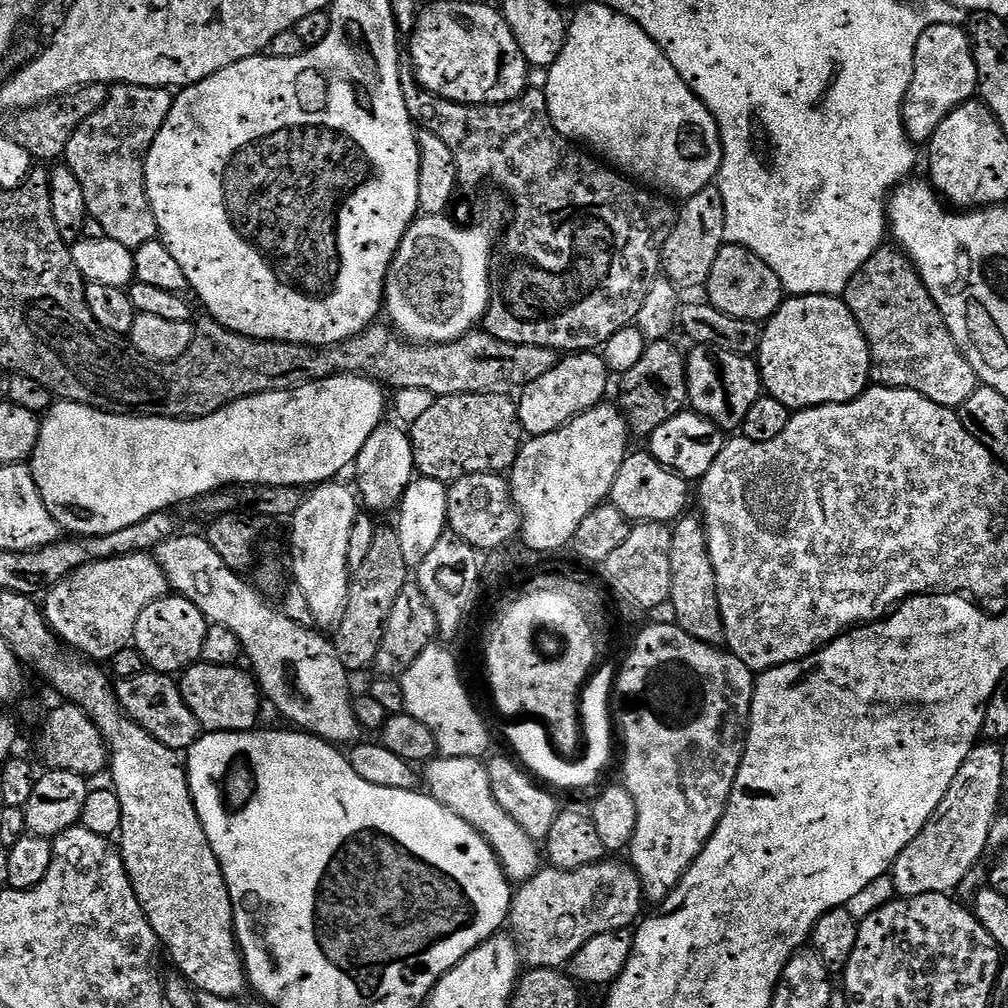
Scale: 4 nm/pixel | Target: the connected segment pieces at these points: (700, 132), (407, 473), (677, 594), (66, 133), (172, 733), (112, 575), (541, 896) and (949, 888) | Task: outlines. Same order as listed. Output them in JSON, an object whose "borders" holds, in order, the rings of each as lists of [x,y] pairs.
{"borders":[[[[598,2],[582,5],[573,16],[570,16],[568,40],[564,43],[558,62],[554,62],[551,68],[547,69],[546,76],[548,76],[548,85],[542,88],[542,98],[548,103],[550,123],[556,127],[558,134],[562,134],[570,141],[587,146],[601,161],[607,162],[615,171],[657,193],[667,194],[669,197],[677,196],[677,201],[680,202],[706,190],[719,177],[724,147],[720,145],[720,131],[712,116],[712,111],[693,94],[690,86],[686,86],[686,82],[680,77],[678,70],[674,70],[670,58],[666,58],[666,54],[657,46],[654,38],[650,38],[650,34],[646,34],[646,30],[642,30],[642,26],[638,26],[638,22],[634,22],[626,14],[616,12],[610,6],[602,6]]],[[[382,422],[370,434],[354,465],[354,472],[358,474],[357,493],[371,511],[395,509],[416,476],[409,433],[399,425],[388,423]]],[[[685,514],[675,522],[670,542],[670,570],[672,571],[670,609],[672,608],[673,614],[676,615],[675,623],[698,642],[713,646],[723,645],[724,623],[718,602],[714,562],[710,558],[704,521],[699,515]]],[[[89,84],[87,88],[77,88],[76,91],[58,96],[37,108],[26,108],[23,112],[9,115],[2,128],[3,135],[8,136],[10,142],[18,142],[22,150],[31,154],[33,161],[59,161],[68,149],[70,138],[76,133],[78,126],[82,126],[82,122],[86,122],[90,114],[97,112],[106,103],[109,91],[107,84]]],[[[144,670],[141,676],[132,676],[121,684],[117,683],[115,689],[116,699],[120,701],[125,716],[129,716],[135,724],[140,724],[167,748],[173,748],[176,752],[184,754],[200,739],[202,729],[198,718],[194,718],[190,706],[186,706],[179,683],[171,675]]],[[[140,550],[129,556],[116,556],[113,560],[93,559],[47,589],[42,600],[44,617],[71,651],[93,662],[105,662],[114,659],[127,644],[129,647],[135,641],[138,618],[142,618],[144,604],[112,604],[112,592],[119,590],[120,580],[140,580],[144,573],[148,576],[161,575],[160,565],[155,559],[146,562],[148,555],[147,551]]],[[[608,863],[591,864],[572,872],[544,866],[515,889],[510,913],[511,935],[519,959],[523,963],[525,960],[529,969],[563,969],[590,938],[637,923],[640,904],[645,903],[640,878],[627,863]]],[[[980,742],[972,749],[972,753],[968,755],[968,761],[962,766],[962,770],[958,770],[958,778],[954,778],[952,789],[946,794],[944,803],[941,804],[939,812],[929,820],[926,827],[923,828],[906,846],[906,850],[902,850],[902,854],[898,854],[895,864],[890,869],[890,877],[896,887],[896,895],[900,898],[907,898],[910,896],[922,896],[924,894],[952,894],[955,893],[955,888],[967,878],[972,872],[972,867],[979,862],[984,856],[984,851],[989,851],[990,845],[988,839],[990,838],[990,830],[992,824],[995,822],[1000,808],[1000,791],[1004,788],[1004,752],[1001,745],[996,742]]]]}

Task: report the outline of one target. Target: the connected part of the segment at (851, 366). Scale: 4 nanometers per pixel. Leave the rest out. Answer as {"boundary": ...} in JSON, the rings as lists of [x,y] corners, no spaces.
{"boundary":[[[793,296],[763,325],[758,367],[762,388],[790,410],[849,404],[868,391],[872,355],[866,338],[843,299]]]}

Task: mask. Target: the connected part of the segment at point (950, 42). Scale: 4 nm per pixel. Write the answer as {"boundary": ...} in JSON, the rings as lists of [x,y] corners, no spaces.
{"boundary":[[[956,22],[931,24],[922,34],[922,38],[918,38],[918,46],[914,50],[914,78],[904,99],[904,129],[917,146],[931,141],[938,126],[942,126],[942,122],[959,104],[969,103],[977,95],[980,87],[978,66],[972,53],[972,38],[965,29],[963,32],[960,26]]]}

